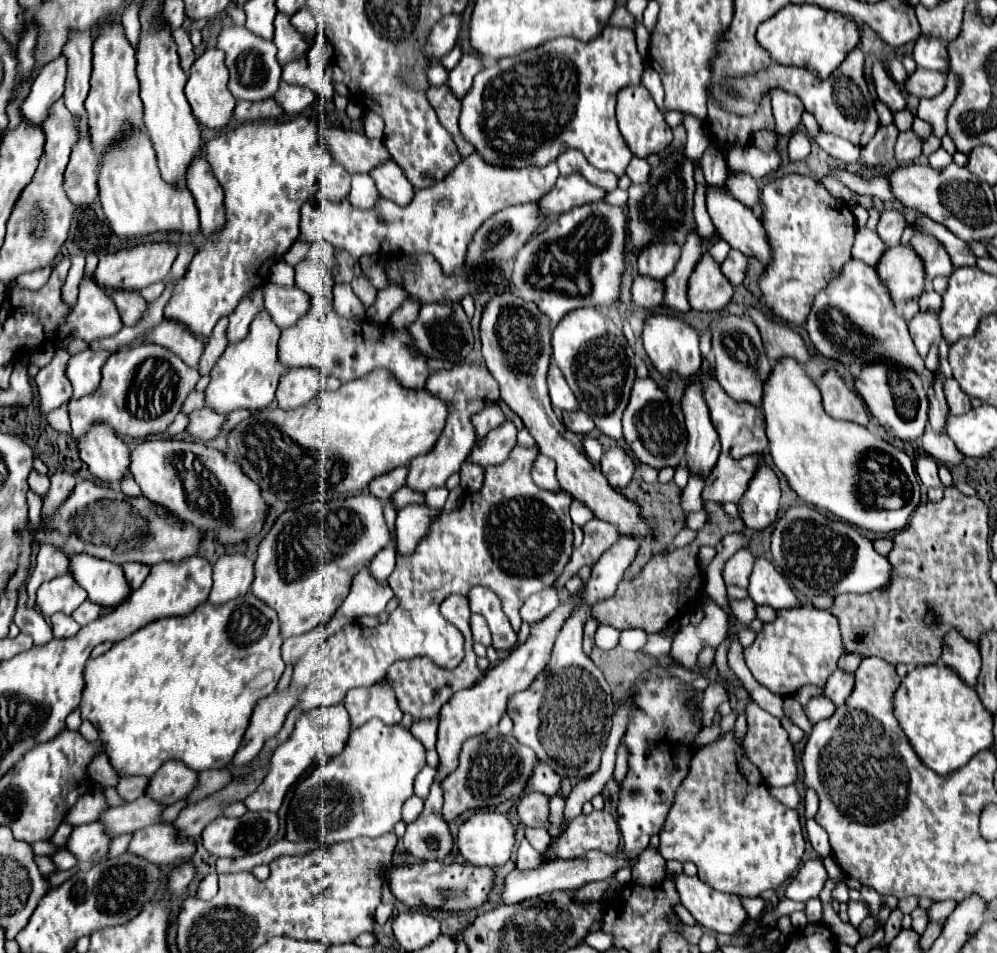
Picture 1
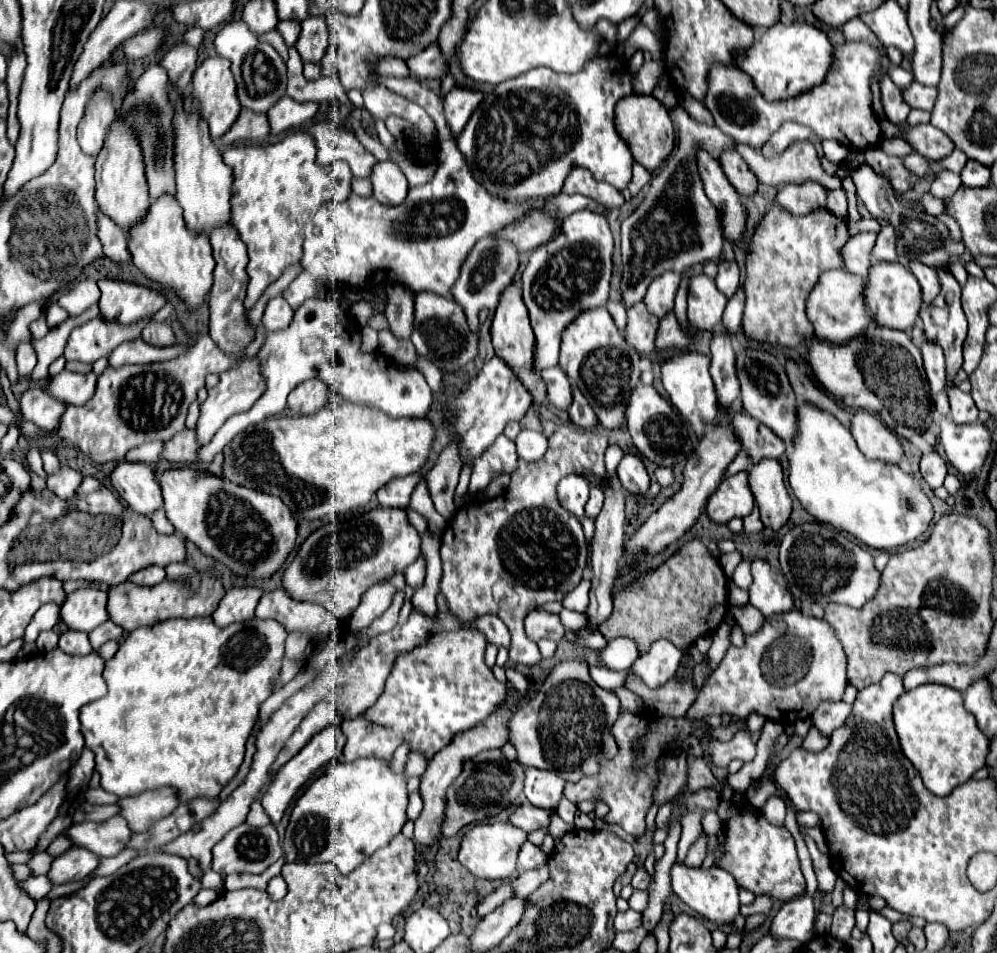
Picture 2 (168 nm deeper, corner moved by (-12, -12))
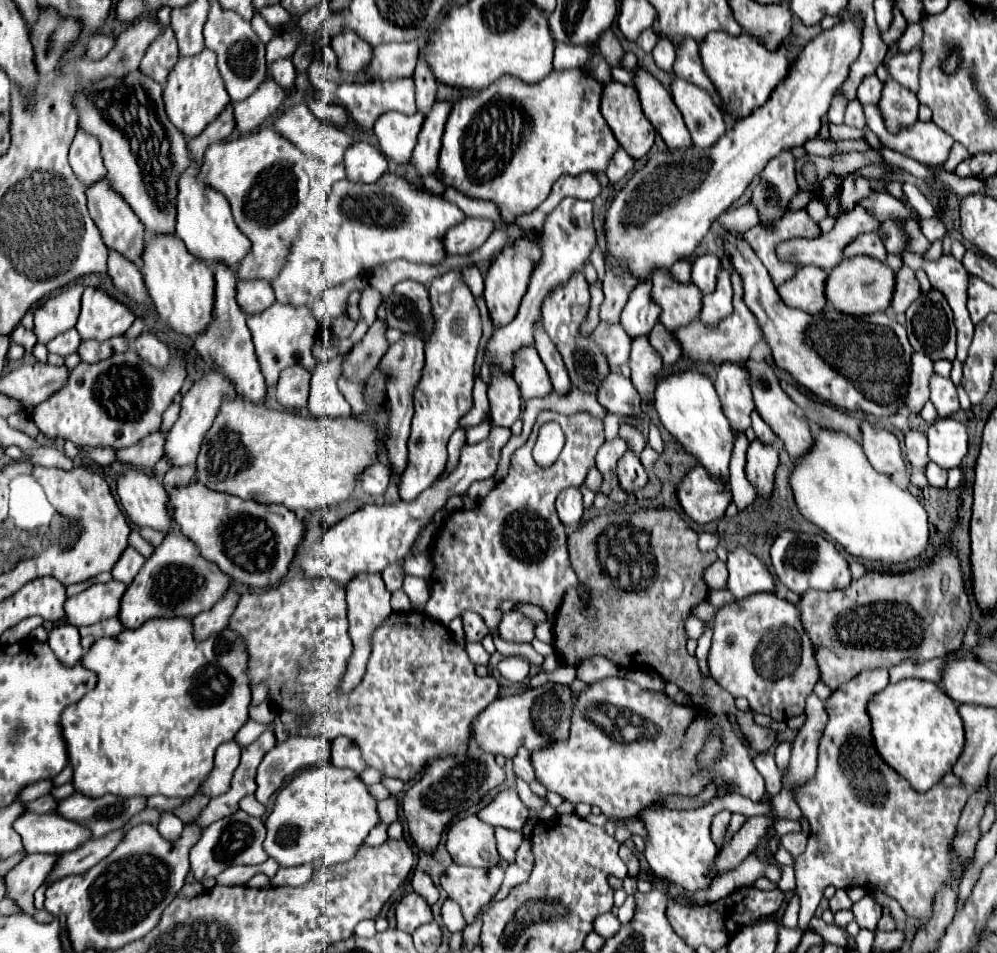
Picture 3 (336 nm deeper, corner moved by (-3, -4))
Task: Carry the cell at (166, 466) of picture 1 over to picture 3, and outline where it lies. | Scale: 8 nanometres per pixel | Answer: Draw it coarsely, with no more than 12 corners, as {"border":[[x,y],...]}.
{"border":[[198,481],[168,491],[180,533],[234,581],[278,583],[304,535],[284,505]]}

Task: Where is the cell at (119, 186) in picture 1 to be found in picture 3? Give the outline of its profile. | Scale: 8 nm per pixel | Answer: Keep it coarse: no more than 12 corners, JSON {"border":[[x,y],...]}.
{"border":[[146,231],[140,273],[164,323],[196,337],[214,271],[172,233]]}

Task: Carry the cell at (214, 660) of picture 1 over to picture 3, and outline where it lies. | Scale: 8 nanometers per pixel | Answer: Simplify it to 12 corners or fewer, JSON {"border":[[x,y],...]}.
{"border":[[148,619],[82,657],[74,787],[198,793],[248,721],[244,637]]}

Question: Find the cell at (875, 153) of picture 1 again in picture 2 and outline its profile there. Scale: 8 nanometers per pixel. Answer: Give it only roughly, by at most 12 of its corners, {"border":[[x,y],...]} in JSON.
{"border":[[867,165],[849,177],[875,219],[889,221],[897,251],[929,267],[959,253],[949,229],[897,201],[885,177]]}

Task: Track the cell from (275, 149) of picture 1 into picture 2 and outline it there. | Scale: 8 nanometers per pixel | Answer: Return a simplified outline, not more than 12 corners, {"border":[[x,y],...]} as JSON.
{"border":[[315,141],[223,151],[251,309],[301,261],[301,229],[331,199]]}

